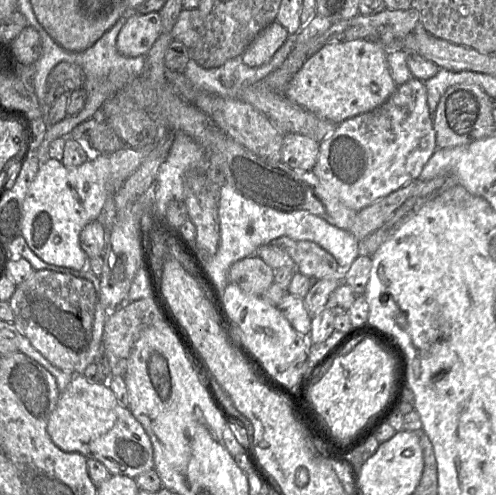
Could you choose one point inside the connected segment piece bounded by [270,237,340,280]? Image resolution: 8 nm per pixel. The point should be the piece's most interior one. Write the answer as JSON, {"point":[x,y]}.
{"point":[310,259]}

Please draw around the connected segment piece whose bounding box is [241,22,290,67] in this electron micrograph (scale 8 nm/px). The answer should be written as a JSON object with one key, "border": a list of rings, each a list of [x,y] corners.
{"border":[[[273,22],[261,31],[241,55],[248,67],[267,64],[290,37],[288,31],[278,22]]]}

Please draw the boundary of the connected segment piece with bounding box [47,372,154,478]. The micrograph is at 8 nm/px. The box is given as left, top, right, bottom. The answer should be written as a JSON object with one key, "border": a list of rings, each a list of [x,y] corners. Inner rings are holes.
{"border":[[[72,373],[70,383],[60,392],[57,405],[47,423],[47,432],[52,442],[61,450],[80,453],[87,459],[96,459],[103,463],[112,475],[120,474],[136,478],[154,469],[152,444],[143,426],[128,408],[120,405],[115,394],[108,387],[108,383],[90,382],[83,374]]]}

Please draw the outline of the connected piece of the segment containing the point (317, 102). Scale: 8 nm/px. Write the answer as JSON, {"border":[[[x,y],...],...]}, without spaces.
{"border":[[[353,40],[326,45],[307,59],[286,86],[284,96],[319,117],[340,124],[347,119],[378,108],[388,100],[396,88],[397,85],[391,77],[387,64],[386,48],[379,43],[367,40]]]}

